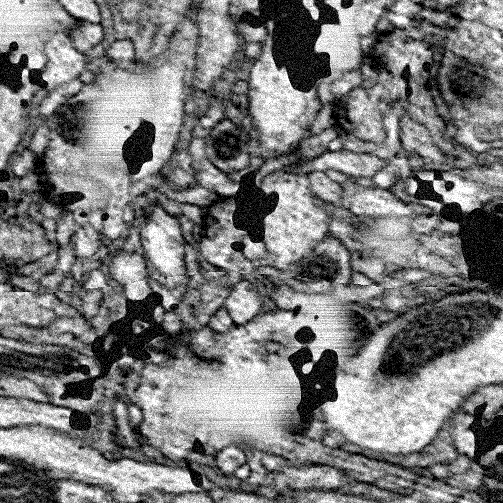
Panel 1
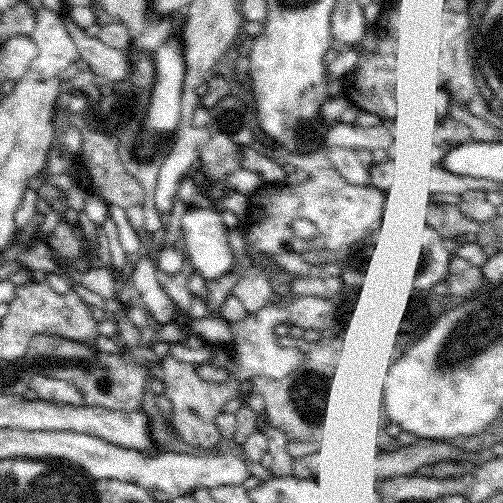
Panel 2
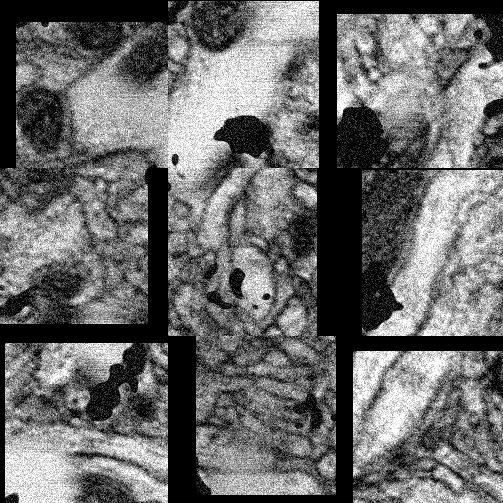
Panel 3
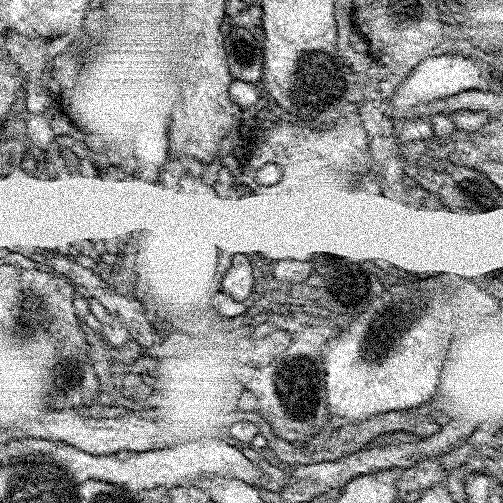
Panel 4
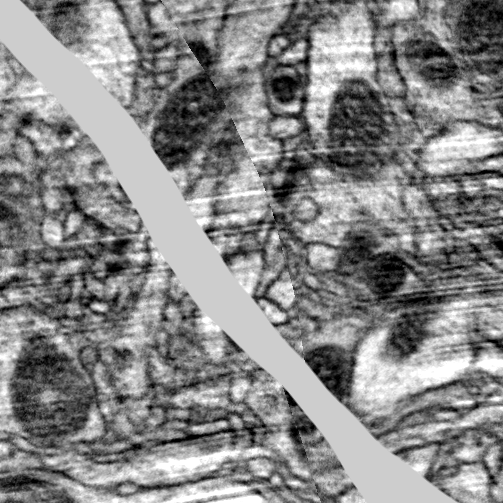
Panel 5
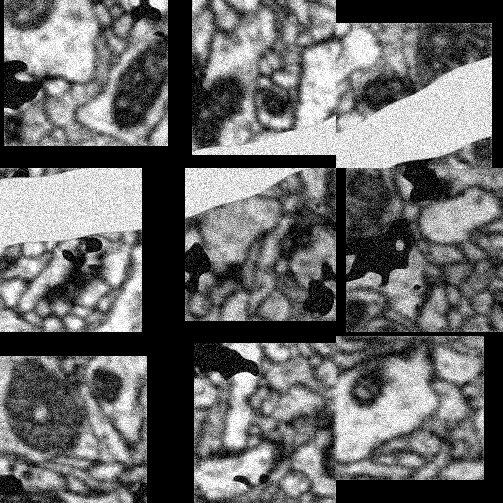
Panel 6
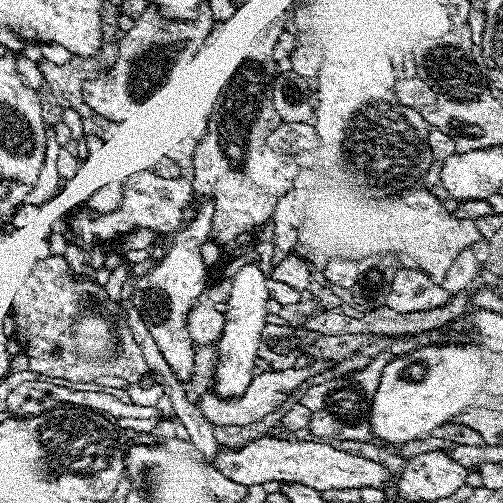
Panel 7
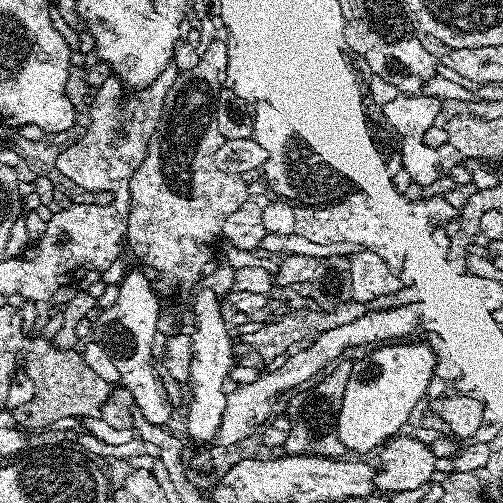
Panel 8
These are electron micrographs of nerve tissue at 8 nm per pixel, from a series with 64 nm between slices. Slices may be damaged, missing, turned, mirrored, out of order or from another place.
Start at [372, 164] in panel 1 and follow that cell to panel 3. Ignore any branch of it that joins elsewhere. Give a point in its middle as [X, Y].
[107, 168]

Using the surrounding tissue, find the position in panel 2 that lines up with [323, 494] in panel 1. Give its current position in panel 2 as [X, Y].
[390, 481]

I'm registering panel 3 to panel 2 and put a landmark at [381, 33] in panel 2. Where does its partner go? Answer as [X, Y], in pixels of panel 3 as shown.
[295, 75]

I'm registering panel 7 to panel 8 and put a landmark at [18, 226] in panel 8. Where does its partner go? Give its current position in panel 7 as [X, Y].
[48, 167]

